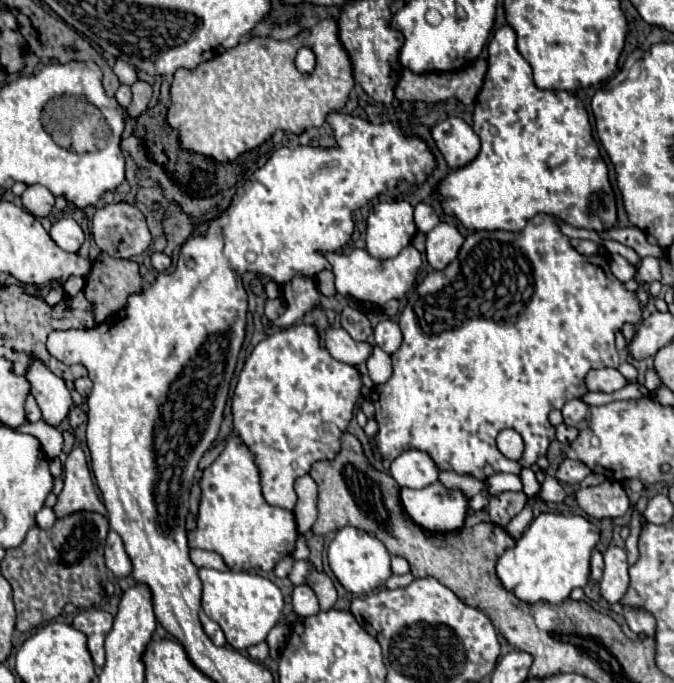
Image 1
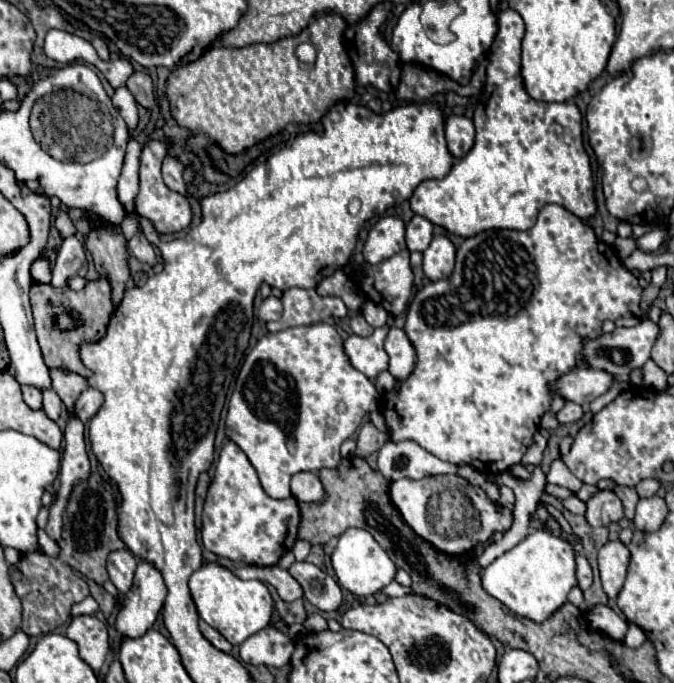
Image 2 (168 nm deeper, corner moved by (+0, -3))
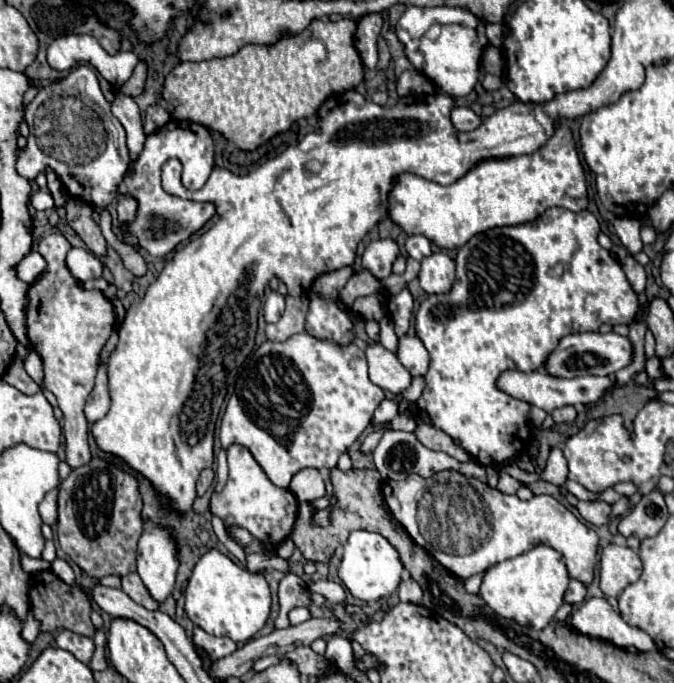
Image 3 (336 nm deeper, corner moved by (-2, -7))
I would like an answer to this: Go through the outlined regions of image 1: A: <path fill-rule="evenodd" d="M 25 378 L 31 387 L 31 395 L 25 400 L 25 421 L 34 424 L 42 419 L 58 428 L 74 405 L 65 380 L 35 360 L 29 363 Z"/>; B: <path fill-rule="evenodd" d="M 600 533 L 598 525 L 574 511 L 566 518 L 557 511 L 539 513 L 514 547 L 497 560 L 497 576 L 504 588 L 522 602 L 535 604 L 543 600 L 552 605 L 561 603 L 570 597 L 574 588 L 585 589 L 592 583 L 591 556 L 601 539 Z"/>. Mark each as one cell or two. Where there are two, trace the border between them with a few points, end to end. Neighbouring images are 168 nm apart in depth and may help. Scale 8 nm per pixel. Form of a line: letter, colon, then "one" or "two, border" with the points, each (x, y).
A: two, border (30, 395), (34, 398), (40, 410), (41, 418)
B: one

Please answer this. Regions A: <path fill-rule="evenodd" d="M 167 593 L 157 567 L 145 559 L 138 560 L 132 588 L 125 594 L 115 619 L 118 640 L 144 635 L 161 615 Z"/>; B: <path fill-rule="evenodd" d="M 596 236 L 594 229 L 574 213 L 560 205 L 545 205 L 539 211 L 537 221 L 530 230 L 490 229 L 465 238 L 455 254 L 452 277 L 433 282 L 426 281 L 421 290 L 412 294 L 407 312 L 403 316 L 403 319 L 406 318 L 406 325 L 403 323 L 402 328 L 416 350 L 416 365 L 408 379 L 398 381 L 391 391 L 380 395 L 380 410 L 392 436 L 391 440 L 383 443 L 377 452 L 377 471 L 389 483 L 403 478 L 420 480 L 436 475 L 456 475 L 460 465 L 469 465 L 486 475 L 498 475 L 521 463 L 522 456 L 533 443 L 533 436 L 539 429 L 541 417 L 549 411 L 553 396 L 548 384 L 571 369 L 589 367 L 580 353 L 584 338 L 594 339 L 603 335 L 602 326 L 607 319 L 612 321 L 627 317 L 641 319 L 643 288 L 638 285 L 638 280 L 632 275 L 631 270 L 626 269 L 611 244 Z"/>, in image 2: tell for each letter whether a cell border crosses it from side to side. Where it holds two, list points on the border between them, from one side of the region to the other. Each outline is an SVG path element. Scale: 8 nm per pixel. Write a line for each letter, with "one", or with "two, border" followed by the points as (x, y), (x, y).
A: one
B: two, border (391, 440), (396, 441), (410, 438), (439, 458), (459, 465)

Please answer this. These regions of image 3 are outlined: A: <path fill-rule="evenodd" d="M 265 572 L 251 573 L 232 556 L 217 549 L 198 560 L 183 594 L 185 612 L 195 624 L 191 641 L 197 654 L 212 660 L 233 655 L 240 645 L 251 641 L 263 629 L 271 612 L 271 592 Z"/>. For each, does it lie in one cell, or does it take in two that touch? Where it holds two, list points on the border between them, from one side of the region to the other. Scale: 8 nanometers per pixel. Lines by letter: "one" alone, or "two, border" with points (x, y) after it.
A: two, border (195, 626), (200, 626), (214, 635), (229, 636), (239, 645)

